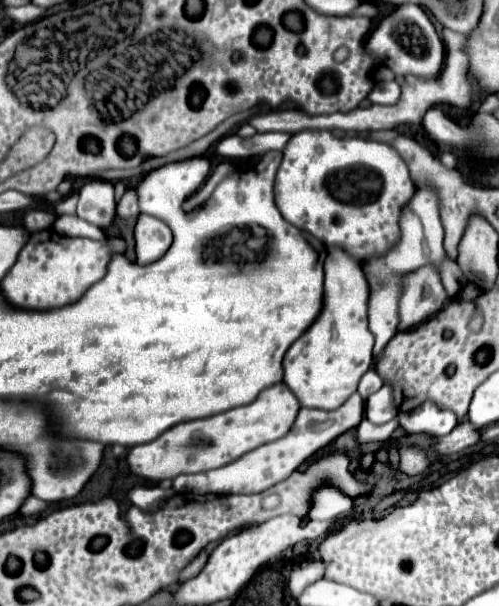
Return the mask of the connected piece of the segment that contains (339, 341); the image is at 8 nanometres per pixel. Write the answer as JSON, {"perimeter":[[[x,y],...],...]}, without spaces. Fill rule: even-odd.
{"perimeter":[[[329,247],[325,259],[325,305],[317,321],[285,353],[283,381],[297,395],[301,407],[337,409],[359,385],[359,379],[373,367],[373,335],[367,325],[369,287],[361,263],[339,247]]]}

